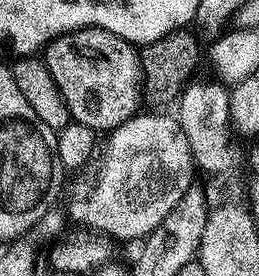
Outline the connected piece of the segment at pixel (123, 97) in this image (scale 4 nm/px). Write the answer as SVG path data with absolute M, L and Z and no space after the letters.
M81 28L50 41L44 49L44 59L56 86L60 86L60 94L64 94L64 102L75 121L106 134L139 115L138 104L143 103L142 62L139 49L124 38L103 28Z

